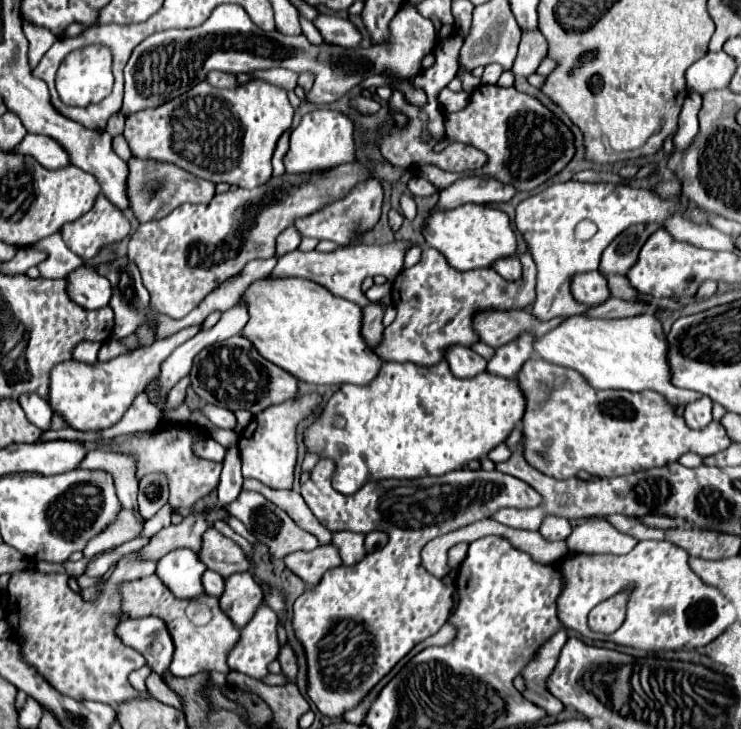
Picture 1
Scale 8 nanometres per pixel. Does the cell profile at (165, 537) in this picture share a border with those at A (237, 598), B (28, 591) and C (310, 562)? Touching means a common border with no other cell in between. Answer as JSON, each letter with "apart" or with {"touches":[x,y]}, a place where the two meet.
{"A":"apart","B":{"touches":[144,557]},"C":"apart"}

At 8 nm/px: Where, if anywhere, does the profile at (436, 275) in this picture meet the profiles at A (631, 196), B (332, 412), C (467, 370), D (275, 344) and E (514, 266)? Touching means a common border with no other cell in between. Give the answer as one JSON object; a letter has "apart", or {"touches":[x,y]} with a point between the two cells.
{"A":{"touches":[535,278]},"B":{"touches":[414,363]},"C":{"touches":[455,344]},"D":{"touches":[376,354]},"E":{"touches":[506,278]}}

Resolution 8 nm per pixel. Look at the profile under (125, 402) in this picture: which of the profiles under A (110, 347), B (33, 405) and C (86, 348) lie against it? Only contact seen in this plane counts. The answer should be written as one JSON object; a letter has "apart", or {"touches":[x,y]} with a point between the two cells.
{"A":{"touches":[112,357]},"B":{"touches":[50,407]},"C":{"touches":[83,362]}}

